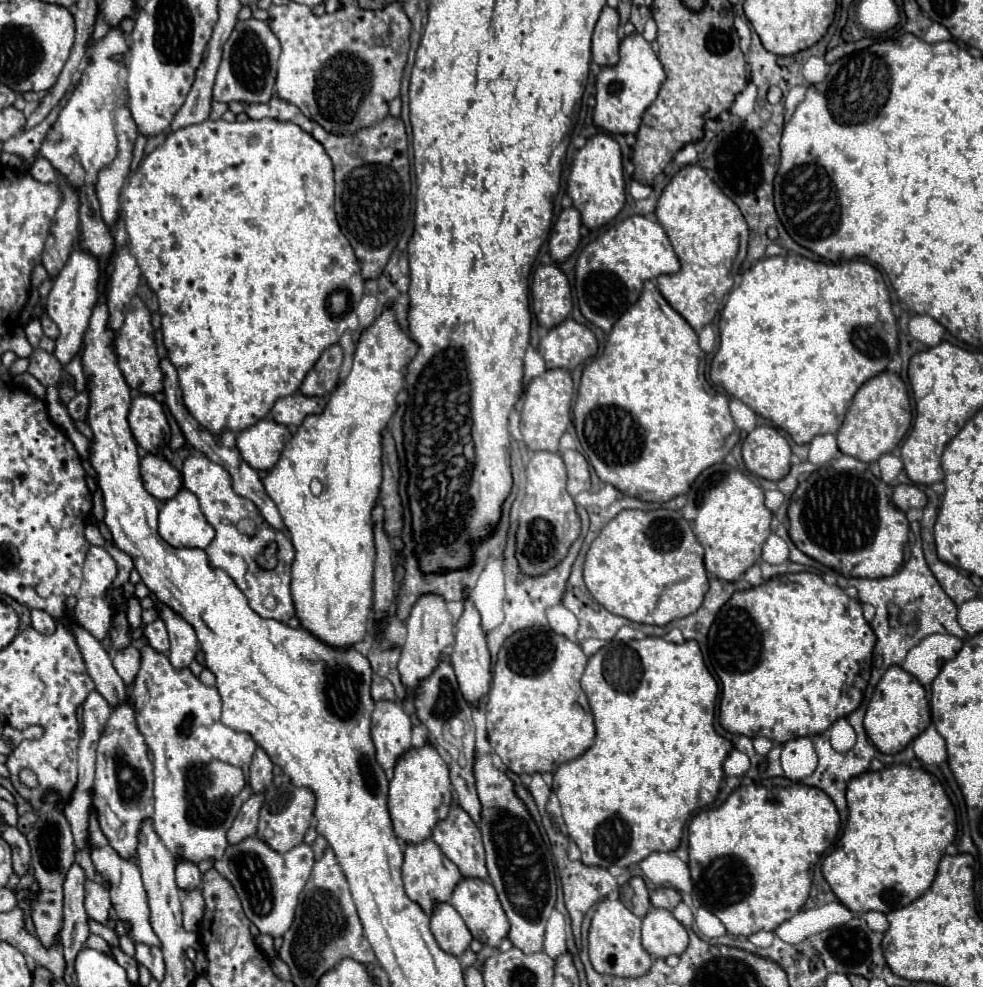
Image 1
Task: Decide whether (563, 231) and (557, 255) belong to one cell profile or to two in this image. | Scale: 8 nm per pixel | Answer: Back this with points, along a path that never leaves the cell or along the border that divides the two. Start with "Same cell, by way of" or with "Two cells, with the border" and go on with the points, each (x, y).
Same cell, by way of (561, 236), (553, 245)

